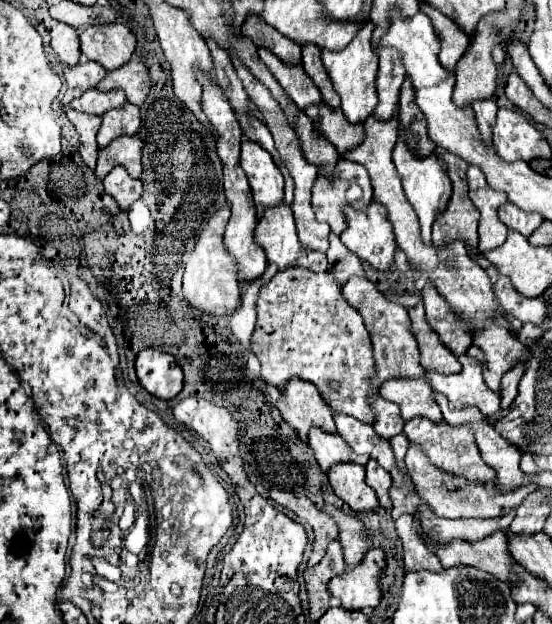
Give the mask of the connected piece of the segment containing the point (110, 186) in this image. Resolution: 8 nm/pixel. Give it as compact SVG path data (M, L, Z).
M115 166L103 180L105 192L119 204L121 210L129 210L131 204L141 196L141 180L135 180L123 170L121 166Z

